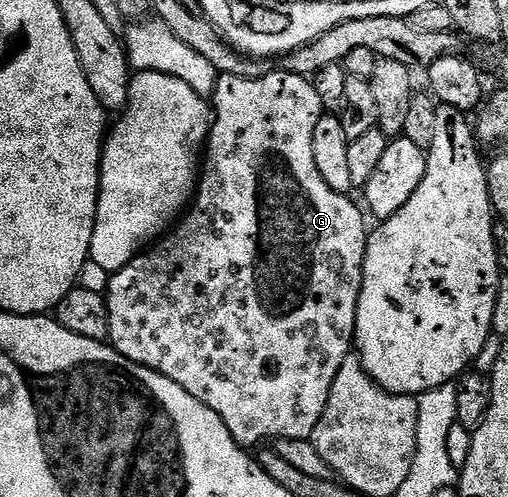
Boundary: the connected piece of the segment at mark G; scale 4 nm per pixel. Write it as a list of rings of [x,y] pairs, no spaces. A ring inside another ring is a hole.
[[[269,71],[265,77],[239,77],[221,73],[217,76],[216,91],[210,101],[214,106],[212,131],[208,134],[206,152],[202,157],[202,172],[199,174],[198,188],[190,208],[171,232],[161,236],[151,248],[134,258],[129,265],[109,276],[106,294],[110,315],[108,341],[126,359],[166,375],[166,379],[178,383],[182,391],[194,395],[198,403],[210,407],[210,411],[217,413],[222,423],[226,423],[230,435],[241,447],[256,444],[259,446],[264,443],[259,441],[264,441],[267,437],[276,441],[307,441],[311,438],[314,427],[318,427],[322,411],[326,411],[330,387],[334,387],[334,375],[338,375],[338,367],[342,367],[342,363],[354,349],[356,312],[362,291],[369,230],[364,229],[364,213],[351,201],[353,198],[347,193],[334,191],[326,183],[326,179],[318,175],[318,166],[314,164],[314,129],[318,127],[318,119],[325,116],[326,111],[309,78],[283,71]]]

